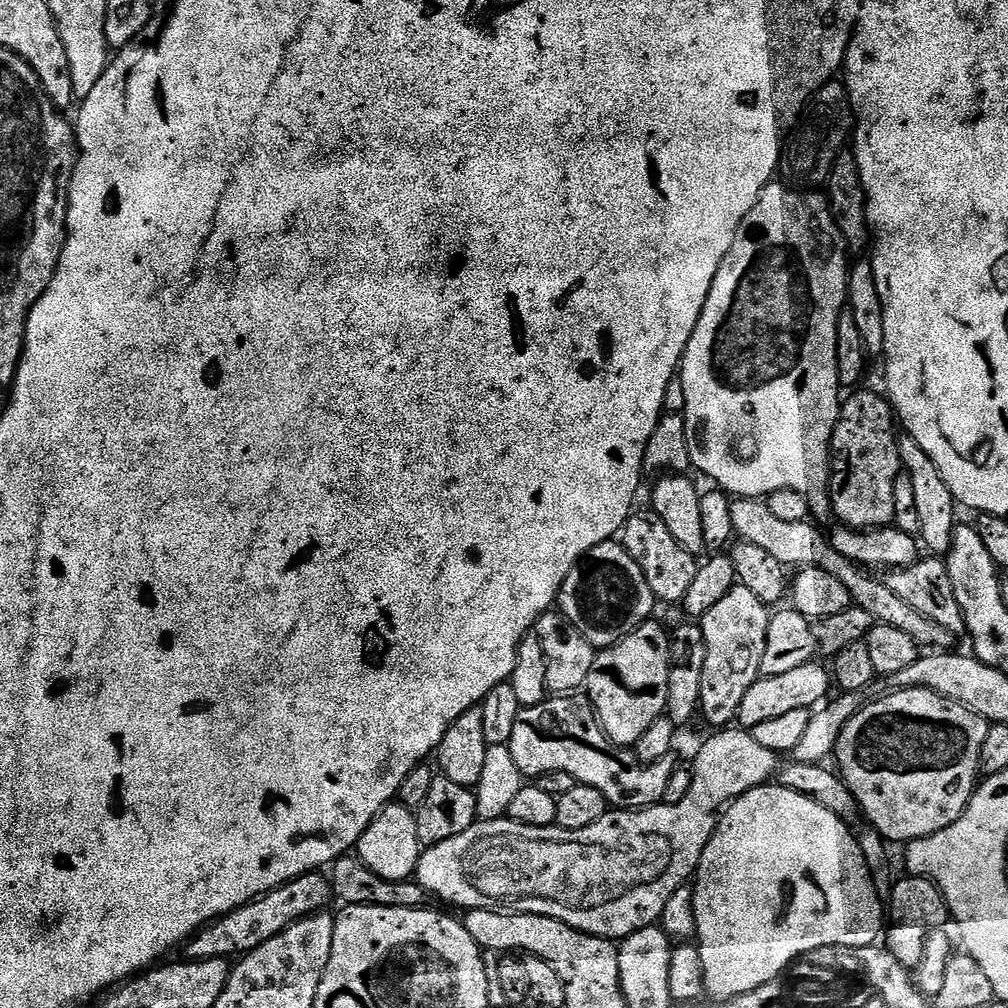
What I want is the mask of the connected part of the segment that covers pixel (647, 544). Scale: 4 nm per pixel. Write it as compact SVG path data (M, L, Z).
M653 510L633 511L632 515L628 517L628 521L624 523L622 543L630 554L630 558L634 558L634 562L638 562L638 570L642 570L642 574L646 577L646 582L656 595L657 601L661 605L679 605L684 599L686 590L690 590L690 585L694 583L698 560L674 538L658 513Z

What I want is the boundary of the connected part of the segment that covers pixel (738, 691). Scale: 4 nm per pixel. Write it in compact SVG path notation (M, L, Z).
M739 586L732 588L722 602L718 602L699 621L704 632L706 646L706 666L702 666L702 698L700 699L699 715L716 730L723 730L736 720L738 710L742 706L742 698L746 698L746 690L759 680L762 666L762 653L766 651L766 630L770 615L769 605L763 604L750 590Z

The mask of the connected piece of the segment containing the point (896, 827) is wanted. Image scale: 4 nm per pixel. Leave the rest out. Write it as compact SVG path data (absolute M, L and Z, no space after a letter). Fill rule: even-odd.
M902 688L889 691L889 693L889 696L884 696L881 700L874 701L873 704L865 703L860 712L854 714L854 718L850 718L850 722L840 732L840 738L836 741L834 760L840 763L838 771L848 783L848 788L860 804L863 819L865 821L868 819L867 823L871 827L877 828L885 841L891 842L893 845L896 843L899 846L904 846L910 840L927 840L934 834L945 832L946 826L952 825L964 813L966 806L972 801L972 793L978 787L976 776L981 775L982 741L986 738L990 724L989 721L982 719L978 714L974 714L966 706L962 706L937 692L931 692L928 688Z

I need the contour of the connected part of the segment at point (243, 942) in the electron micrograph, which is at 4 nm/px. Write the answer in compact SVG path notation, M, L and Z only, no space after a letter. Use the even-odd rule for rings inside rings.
M320 870L307 872L270 890L266 895L259 896L249 904L243 904L226 915L219 916L200 929L195 936L189 936L182 952L185 952L188 960L209 960L219 956L239 958L262 946L262 942L270 942L270 938L282 934L282 930L286 930L291 924L325 911L331 900L334 900L331 879Z

